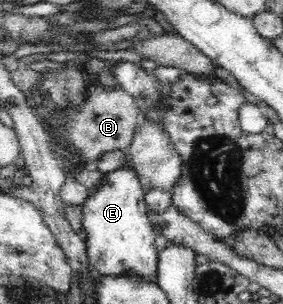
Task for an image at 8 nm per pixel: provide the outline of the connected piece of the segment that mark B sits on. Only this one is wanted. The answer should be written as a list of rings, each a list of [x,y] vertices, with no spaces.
[[[93,84],[89,86],[89,98],[83,104],[83,109],[69,116],[65,137],[68,137],[73,147],[80,151],[85,164],[89,166],[93,160],[101,158],[105,152],[127,150],[135,136],[135,128],[138,126],[137,113],[137,100],[124,91],[119,84],[114,86]]]

